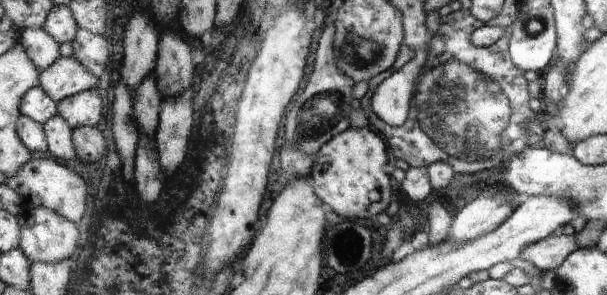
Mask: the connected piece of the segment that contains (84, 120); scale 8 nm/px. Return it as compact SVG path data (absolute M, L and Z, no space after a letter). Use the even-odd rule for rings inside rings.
M96 90L64 98L58 106L59 116L66 119L73 130L80 126L94 127L102 118L102 100Z

